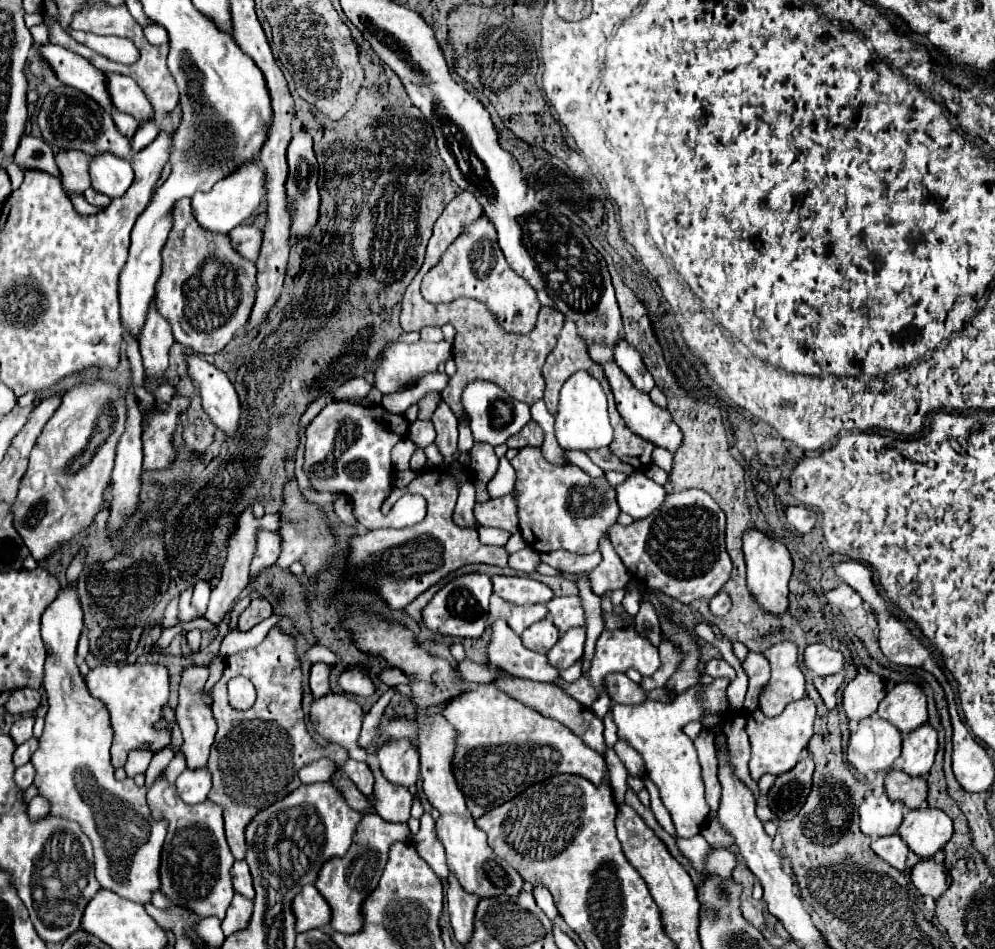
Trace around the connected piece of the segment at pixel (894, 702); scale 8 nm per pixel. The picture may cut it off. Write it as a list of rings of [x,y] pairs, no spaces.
[[[912,683],[894,685],[882,699],[876,713],[880,719],[898,727],[902,735],[908,735],[908,731],[914,731],[928,721],[926,697],[922,689]]]

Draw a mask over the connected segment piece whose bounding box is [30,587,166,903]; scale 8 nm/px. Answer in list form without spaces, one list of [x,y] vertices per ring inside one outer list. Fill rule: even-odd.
[[[66,587],[58,593],[58,597],[48,605],[48,609],[42,615],[42,639],[48,649],[46,669],[44,669],[44,689],[48,693],[48,715],[44,733],[38,739],[38,749],[34,751],[30,763],[36,769],[34,785],[38,789],[38,795],[48,799],[52,803],[48,815],[58,815],[60,819],[72,819],[74,823],[80,823],[84,835],[88,835],[92,847],[94,847],[94,873],[104,889],[112,889],[114,893],[146,903],[150,901],[152,891],[160,887],[158,879],[158,867],[160,867],[160,851],[166,837],[166,823],[154,821],[146,803],[146,787],[136,787],[132,779],[116,781],[114,779],[114,767],[110,763],[110,745],[112,745],[112,727],[110,727],[110,715],[102,701],[90,697],[84,677],[80,675],[74,655],[78,637],[82,633],[84,621],[82,621],[82,607],[78,601],[78,593],[74,587]]]

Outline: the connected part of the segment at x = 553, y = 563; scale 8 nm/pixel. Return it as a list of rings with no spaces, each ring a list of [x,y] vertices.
[[[558,550],[552,553],[544,553],[542,561],[550,567],[560,570],[562,573],[575,574],[582,571],[592,571],[600,563],[602,555],[600,551],[594,551],[587,555],[570,553],[569,551]]]

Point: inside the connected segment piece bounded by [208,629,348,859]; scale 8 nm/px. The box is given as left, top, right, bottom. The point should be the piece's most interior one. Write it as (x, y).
(253, 765)

